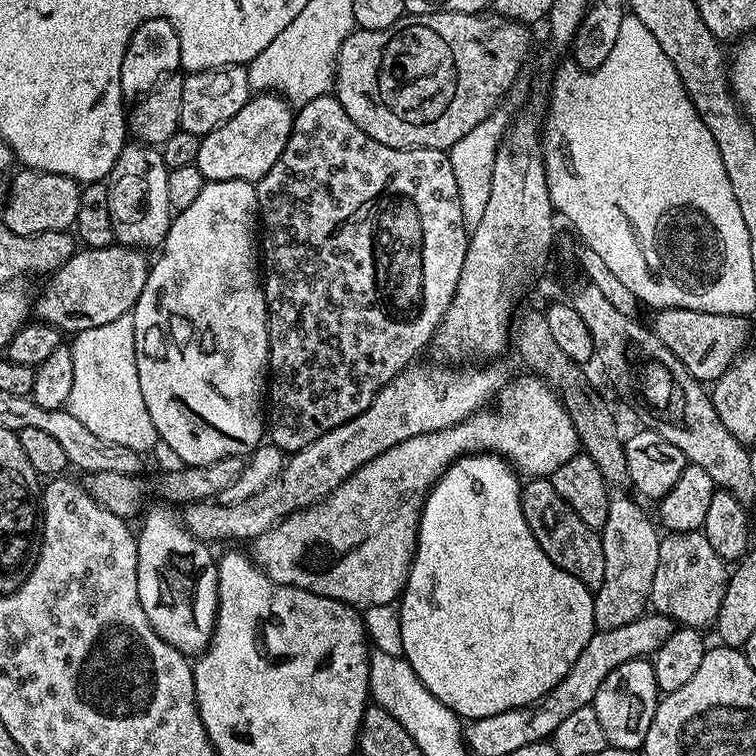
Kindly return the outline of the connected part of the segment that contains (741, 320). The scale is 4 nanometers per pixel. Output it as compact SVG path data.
M662 308L653 316L656 317L650 322L651 332L664 343L670 354L674 354L674 358L678 358L678 362L682 362L682 366L686 366L692 377L701 382L715 382L749 347L749 317L744 314Z

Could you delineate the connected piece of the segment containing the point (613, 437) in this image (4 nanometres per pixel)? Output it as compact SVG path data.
M522 308L512 318L511 343L520 351L521 358L532 367L529 369L539 370L543 379L564 401L564 408L570 414L570 420L574 422L574 430L580 439L580 448L587 456L594 458L598 470L602 470L605 485L612 490L623 489L620 487L628 484L624 450L625 437L620 436L619 430L616 429L616 420L612 417L607 402L592 389L591 382L584 377L585 369L570 358L566 358L566 353L559 348L558 342L554 342L554 334L550 334L547 315L541 309L539 312L536 308Z

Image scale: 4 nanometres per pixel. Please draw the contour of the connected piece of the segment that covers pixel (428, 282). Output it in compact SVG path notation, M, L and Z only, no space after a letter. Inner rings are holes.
M332 94L319 96L310 102L299 105L298 111L292 118L290 138L286 142L282 154L278 154L278 162L274 162L274 166L270 166L270 170L261 180L255 181L255 186L258 224L262 229L262 235L258 240L258 248L262 253L262 283L264 285L266 306L268 307L268 371L270 375L266 380L266 436L271 443L280 447L281 452L291 454L302 450L302 446L310 446L310 442L322 438L322 434L326 434L330 430L342 426L342 422L350 422L350 418L354 418L358 414L365 412L381 390L399 372L409 367L415 361L412 359L427 344L429 347L430 341L436 333L436 327L440 325L442 318L446 314L446 306L450 306L450 298L454 298L454 286L458 286L458 273L462 271L462 258L466 258L469 233L466 231L462 222L462 202L458 196L458 182L454 182L454 170L450 166L450 158L448 157L447 151L442 148L391 148L390 146L382 146L382 142L374 142L374 138L370 138L361 128L354 126L350 114L346 114L346 110L342 110L342 106L336 101L335 95Z

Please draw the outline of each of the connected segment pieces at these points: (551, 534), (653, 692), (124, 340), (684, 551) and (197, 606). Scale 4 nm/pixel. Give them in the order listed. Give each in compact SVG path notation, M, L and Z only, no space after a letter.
M532 478L527 481L520 489L520 505L522 514L526 518L526 526L530 526L530 534L542 546L546 558L554 562L566 574L574 574L578 582L582 582L586 587L595 589L602 586L604 572L600 569L600 559L602 554L602 542L600 541L600 532L595 528L588 528L570 506L554 490L551 479Z
M651 659L626 661L617 669L610 670L594 701L598 722L602 722L606 730L609 745L633 753L643 749L646 730L650 730L650 722L654 718L654 710L660 703L661 695L660 689L656 687Z
M131 315L114 318L114 322L106 322L106 326L94 326L94 330L82 330L71 340L72 385L66 411L74 414L90 434L98 434L102 442L147 454L158 444L158 437L150 410L146 410L142 398L142 388L138 386Z
M703 531L669 532L658 546L658 570L654 570L651 611L668 616L685 628L711 629L718 618L729 575L729 565L714 554L714 546L710 546Z
M171 507L152 508L143 513L144 521L136 536L138 550L138 598L150 626L170 646L185 654L199 654L207 648L212 631L216 625L216 566L212 552L207 543L201 542L188 533L187 528L178 519Z

